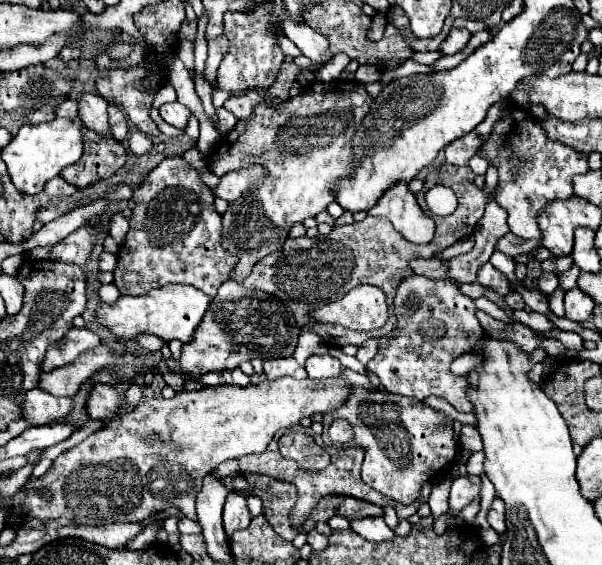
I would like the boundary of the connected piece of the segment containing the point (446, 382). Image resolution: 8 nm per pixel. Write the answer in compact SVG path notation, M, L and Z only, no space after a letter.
M425 276L405 278L395 294L395 316L397 316L397 338L381 338L377 356L367 368L379 376L381 386L387 392L425 400L427 396L445 398L457 412L473 412L467 392L471 388L467 376L455 376L451 362L455 354L449 352L471 352L473 346L483 338L483 328L475 318L475 304L463 296L451 280L429 280Z

